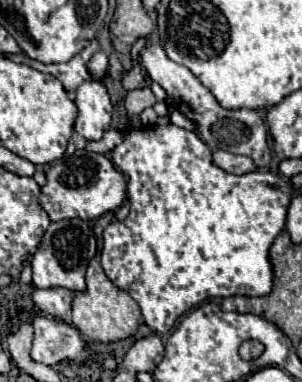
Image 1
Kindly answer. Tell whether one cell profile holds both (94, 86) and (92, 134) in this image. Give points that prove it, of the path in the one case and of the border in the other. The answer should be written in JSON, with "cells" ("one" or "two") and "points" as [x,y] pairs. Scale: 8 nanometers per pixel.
{"cells":"one","points":[[98,114],[88,125]]}

